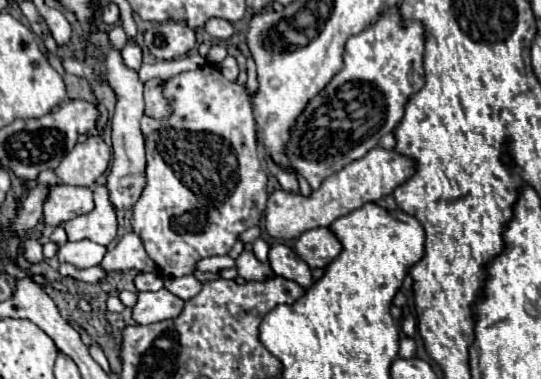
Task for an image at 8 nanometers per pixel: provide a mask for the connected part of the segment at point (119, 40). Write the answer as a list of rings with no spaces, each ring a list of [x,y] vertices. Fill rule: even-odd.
[[[115,26],[115,28],[109,32],[109,40],[111,40],[111,44],[113,44],[117,50],[121,50],[121,48],[123,48],[123,44],[127,42],[125,30],[123,30],[121,26]]]

